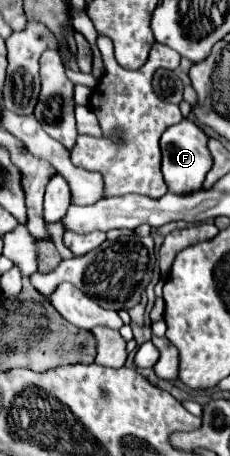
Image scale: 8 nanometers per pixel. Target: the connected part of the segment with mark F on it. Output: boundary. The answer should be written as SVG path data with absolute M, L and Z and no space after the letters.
M183 119L179 125L171 125L161 137L161 173L169 193L187 195L201 191L207 171L213 167L213 157L207 149L209 137L189 119Z

